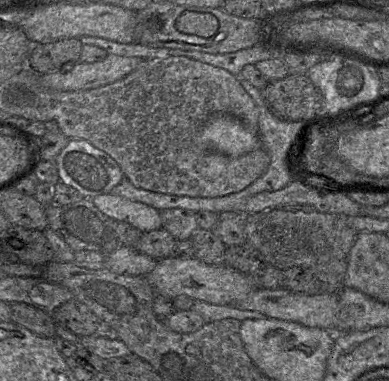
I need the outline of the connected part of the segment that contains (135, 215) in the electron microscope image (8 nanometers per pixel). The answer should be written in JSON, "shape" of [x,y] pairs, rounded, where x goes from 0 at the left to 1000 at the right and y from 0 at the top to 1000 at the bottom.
{"shape":[[[288,507],[244,514],[239,535],[272,567],[296,580],[319,580],[365,612],[419,598],[411,556],[362,530]]]}

